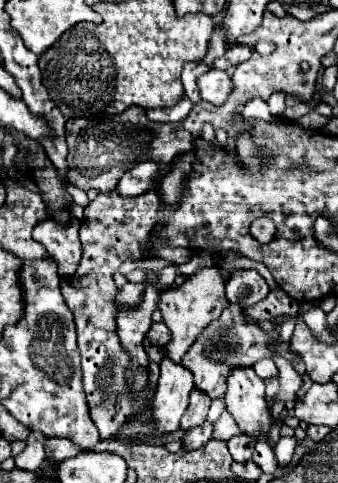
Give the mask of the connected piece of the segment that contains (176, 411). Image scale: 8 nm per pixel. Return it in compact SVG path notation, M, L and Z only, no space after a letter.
M168 357L160 361L160 379L154 393L152 417L158 431L172 433L180 427L180 417L188 407L188 397L194 387L194 375Z

